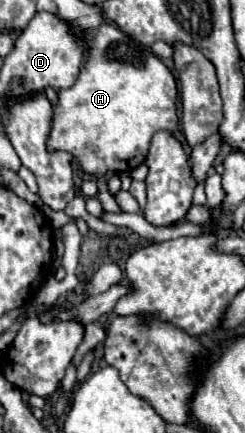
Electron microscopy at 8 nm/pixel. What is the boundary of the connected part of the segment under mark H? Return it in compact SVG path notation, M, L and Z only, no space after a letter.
M103 25L93 39L77 83L69 89L59 91L59 105L53 107L53 113L55 121L49 137L51 151L61 149L73 153L81 167L95 177L103 177L107 169L113 169L117 173L131 171L145 161L151 137L157 131L177 131L177 81L167 65L157 55L153 55L149 47L139 45L115 25Z

